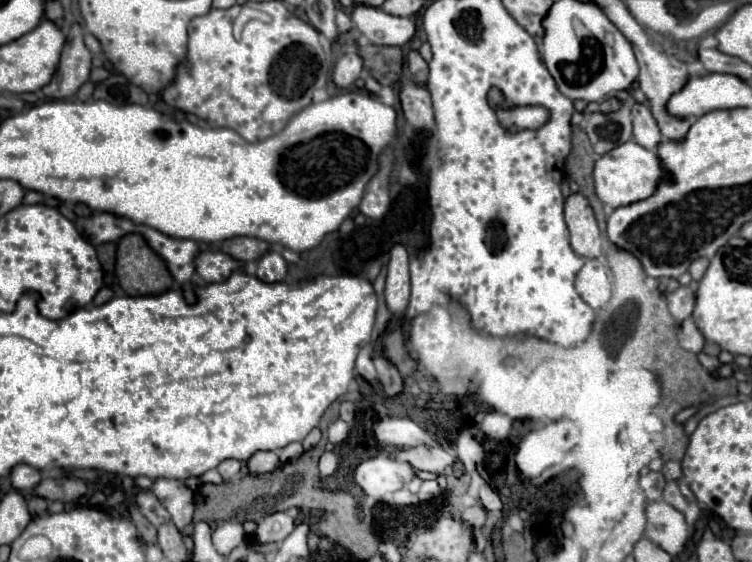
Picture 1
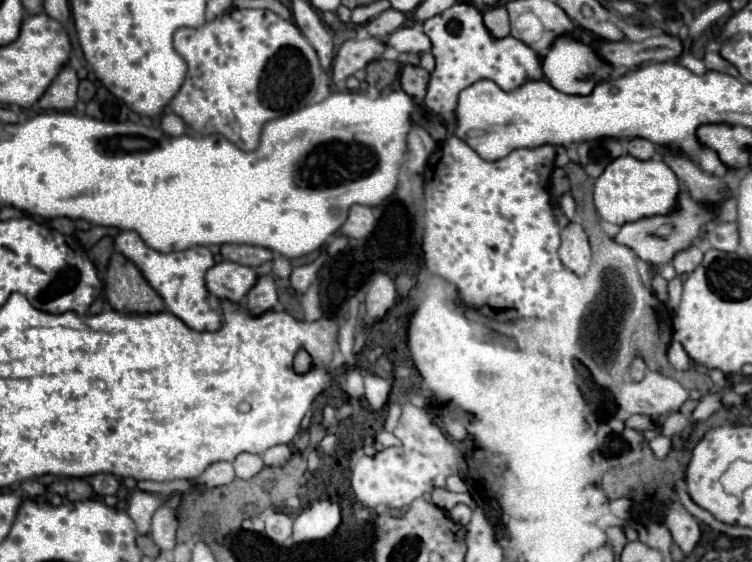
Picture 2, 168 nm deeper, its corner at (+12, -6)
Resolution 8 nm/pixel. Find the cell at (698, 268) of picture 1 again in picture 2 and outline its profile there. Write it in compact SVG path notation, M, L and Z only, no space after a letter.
M693 244L693 246L689 246L689 248L675 254L673 266L675 266L677 274L689 274L701 264L701 260L703 260L703 250Z

